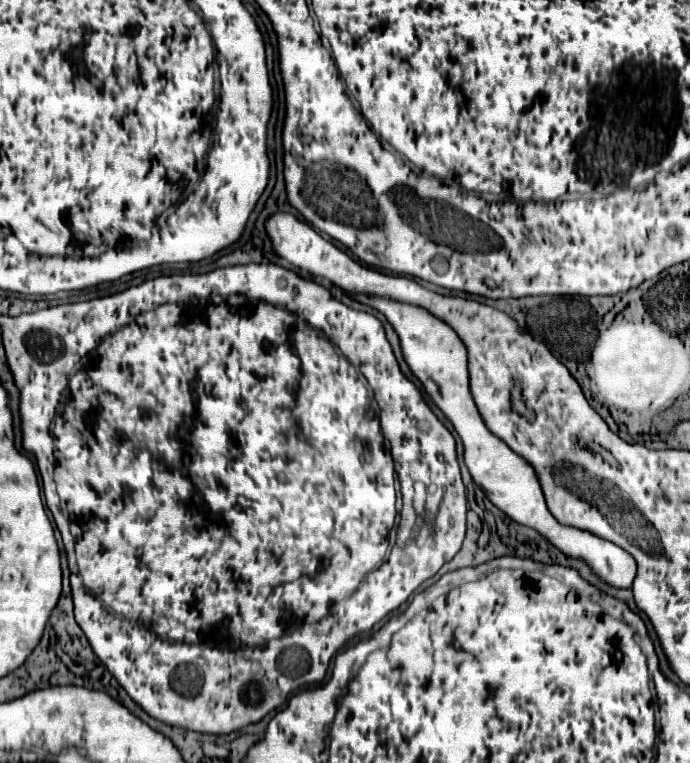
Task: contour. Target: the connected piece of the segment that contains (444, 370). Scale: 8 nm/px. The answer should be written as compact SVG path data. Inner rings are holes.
M342 290L348 298L364 304L364 306L370 306L374 310L378 310L380 314L386 316L386 320L392 324L392 328L396 330L398 338L400 338L400 346L402 346L402 356L406 360L406 364L410 366L412 374L422 382L422 386L426 388L428 396L432 398L432 402L442 410L442 414L452 422L454 430L458 432L458 436L462 438L462 444L464 444L464 464L472 476L472 480L484 490L486 498L496 506L500 508L506 516L510 516L514 522L522 524L522 526L528 526L528 528L534 528L538 534L542 534L548 542L552 542L552 546L556 546L562 554L566 554L568 558L576 558L576 560L582 560L590 566L590 570L600 578L604 580L608 586L614 586L614 588L630 588L632 586L632 580L636 576L636 562L634 558L622 550L620 546L604 540L604 538L598 538L586 530L580 530L580 528L574 528L574 526L566 526L566 524L560 524L548 510L546 502L544 502L544 494L542 494L542 488L540 488L540 482L538 482L538 476L534 472L534 468L522 458L518 456L516 452L510 450L510 446L500 440L496 434L492 434L484 420L480 418L480 412L474 404L474 398L472 398L472 392L470 392L470 378L468 378L468 354L464 350L464 342L460 342L460 336L454 334L454 330L446 324L446 322L440 322L440 318L436 318L434 314L430 314L428 310L422 310L420 306L412 306L412 304L406 304L406 302L394 302L392 298L386 298L386 296L376 296L376 294L360 294L360 292L346 292Z

